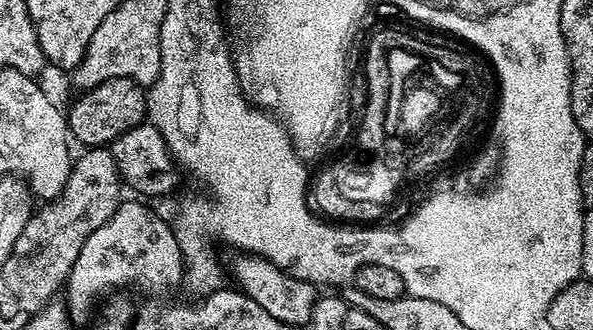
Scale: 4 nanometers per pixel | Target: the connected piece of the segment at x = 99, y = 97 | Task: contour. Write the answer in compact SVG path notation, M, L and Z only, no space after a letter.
M120 75L118 79L108 79L90 91L78 94L73 108L68 108L67 122L69 134L82 144L82 148L104 147L112 144L127 129L137 127L147 115L147 95L136 78Z

